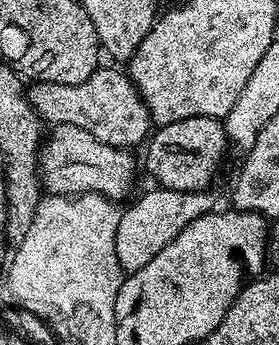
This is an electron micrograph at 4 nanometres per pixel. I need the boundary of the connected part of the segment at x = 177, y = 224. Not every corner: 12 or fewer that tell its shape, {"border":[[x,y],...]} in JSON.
{"border":[[159,186],[121,213],[122,271],[142,269],[213,204]]}

